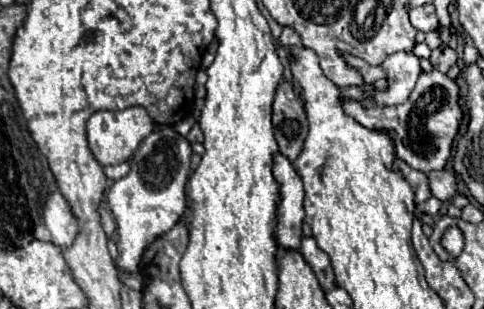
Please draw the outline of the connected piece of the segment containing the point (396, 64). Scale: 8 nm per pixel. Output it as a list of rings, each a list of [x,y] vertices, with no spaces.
[[[412,50],[394,52],[382,62],[382,66],[386,66],[390,88],[386,90],[386,94],[382,94],[382,98],[378,98],[378,102],[382,102],[382,106],[386,106],[388,102],[398,102],[398,104],[406,102],[414,88],[414,82],[422,72],[418,56]]]

